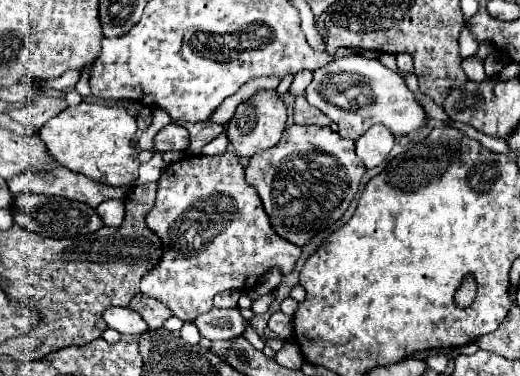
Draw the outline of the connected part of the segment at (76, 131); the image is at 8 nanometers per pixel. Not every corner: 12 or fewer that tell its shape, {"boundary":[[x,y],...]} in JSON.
{"boundary":[[77,104],[39,138],[65,168],[109,186],[139,176],[125,108]]}

